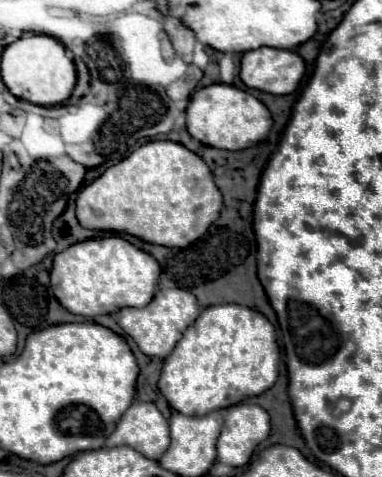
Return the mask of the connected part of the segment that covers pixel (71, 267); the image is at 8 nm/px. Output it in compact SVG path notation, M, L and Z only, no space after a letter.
M121 236L91 238L77 242L53 258L51 270L51 290L71 314L79 316L99 316L111 314L125 306L143 308L151 302L159 278L157 260L129 244Z

